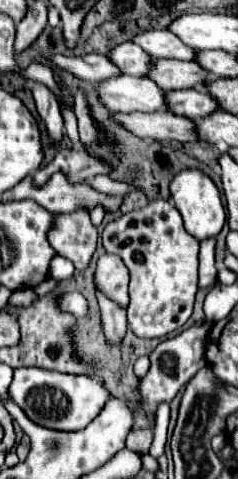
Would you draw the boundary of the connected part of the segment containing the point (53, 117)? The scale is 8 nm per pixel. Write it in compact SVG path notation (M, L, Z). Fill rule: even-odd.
M34 82L32 84L32 94L34 94L34 100L36 100L38 114L46 122L48 134L52 136L52 140L58 142L64 134L64 120L62 120L60 106L58 106L58 100L56 100L54 92L46 84Z

